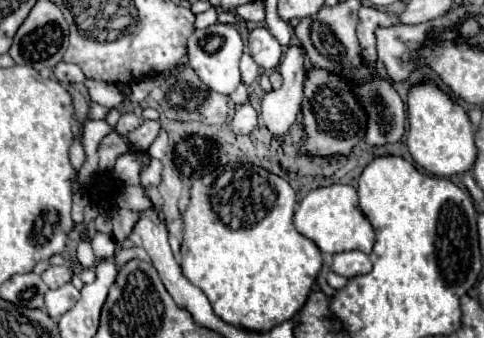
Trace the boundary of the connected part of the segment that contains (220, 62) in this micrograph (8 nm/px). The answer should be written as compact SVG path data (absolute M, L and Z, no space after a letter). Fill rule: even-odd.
M213 24L205 30L195 30L189 38L189 64L191 68L199 74L199 78L215 92L221 92L221 94L231 94L239 84L241 84L241 78L239 78L239 58L243 54L243 40L239 36L239 32L231 26L231 24ZM213 34L219 34L223 38L223 46L215 52L215 54L209 54L205 52L201 46L199 46L199 40L203 36L213 36Z

